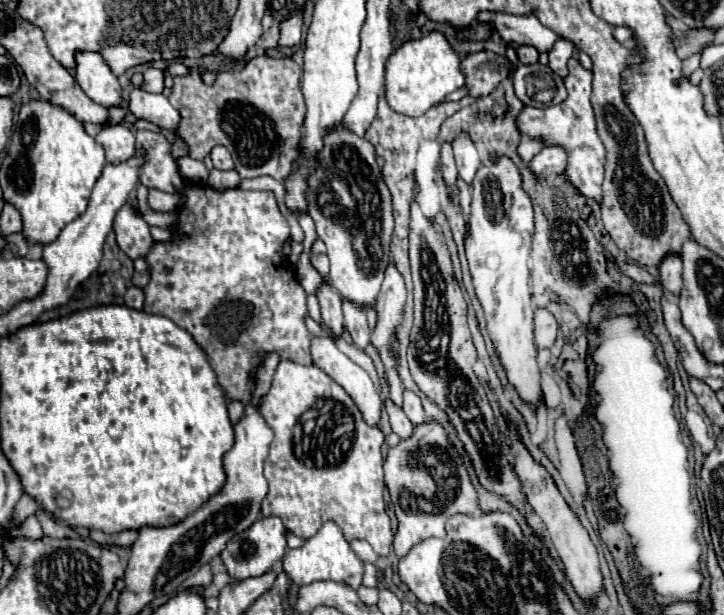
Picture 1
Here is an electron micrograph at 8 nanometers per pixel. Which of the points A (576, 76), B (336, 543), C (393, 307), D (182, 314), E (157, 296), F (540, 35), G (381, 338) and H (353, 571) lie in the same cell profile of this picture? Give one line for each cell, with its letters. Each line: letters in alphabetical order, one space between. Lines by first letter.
A
B H
C G
D E
F

